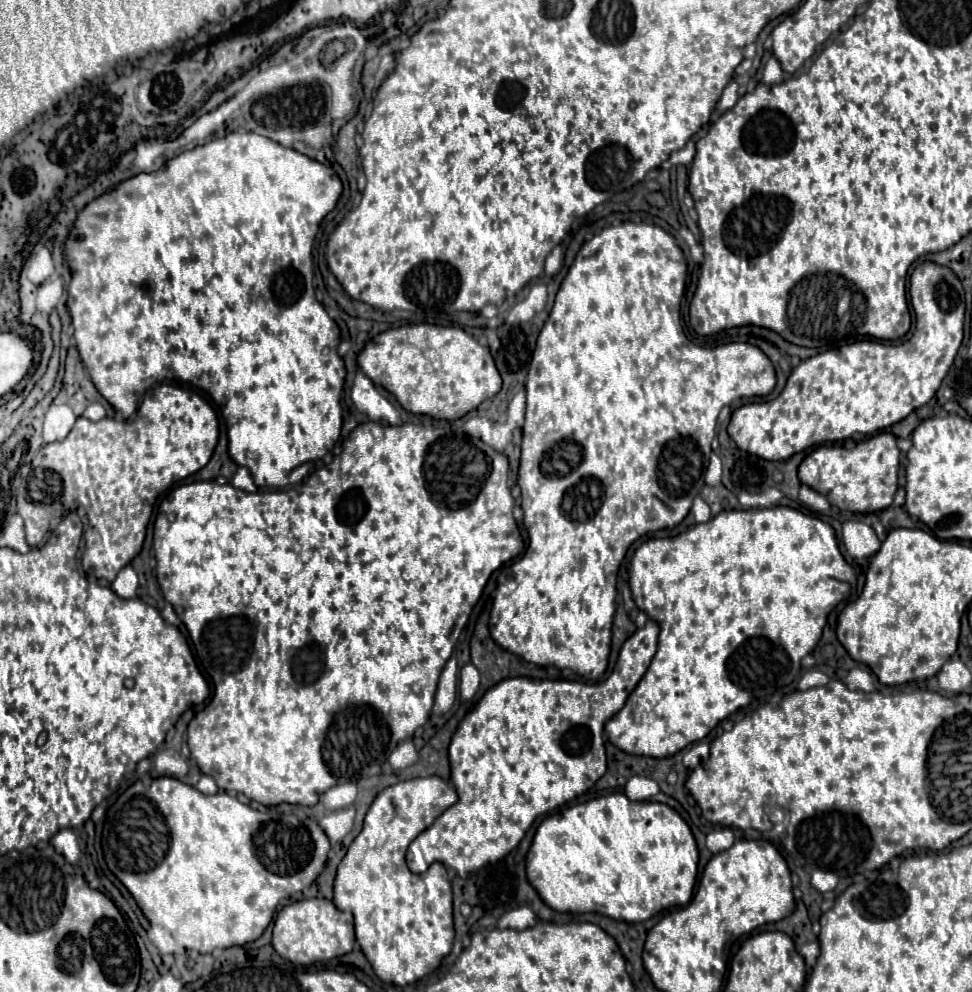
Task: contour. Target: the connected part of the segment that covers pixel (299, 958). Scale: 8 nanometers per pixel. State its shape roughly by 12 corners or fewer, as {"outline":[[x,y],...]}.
{"outline":[[330,900],[284,906],[272,946],[292,964],[354,948],[354,918]]}

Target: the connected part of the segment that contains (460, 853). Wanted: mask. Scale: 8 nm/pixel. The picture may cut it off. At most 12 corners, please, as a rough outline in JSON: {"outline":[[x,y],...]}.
{"outline":[[660,628],[596,684],[508,678],[450,742],[458,802],[414,874],[506,858],[606,772]]}

